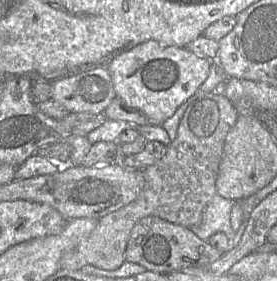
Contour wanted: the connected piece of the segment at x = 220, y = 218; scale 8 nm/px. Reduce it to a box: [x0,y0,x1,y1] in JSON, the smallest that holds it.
[189,194,236,249]

